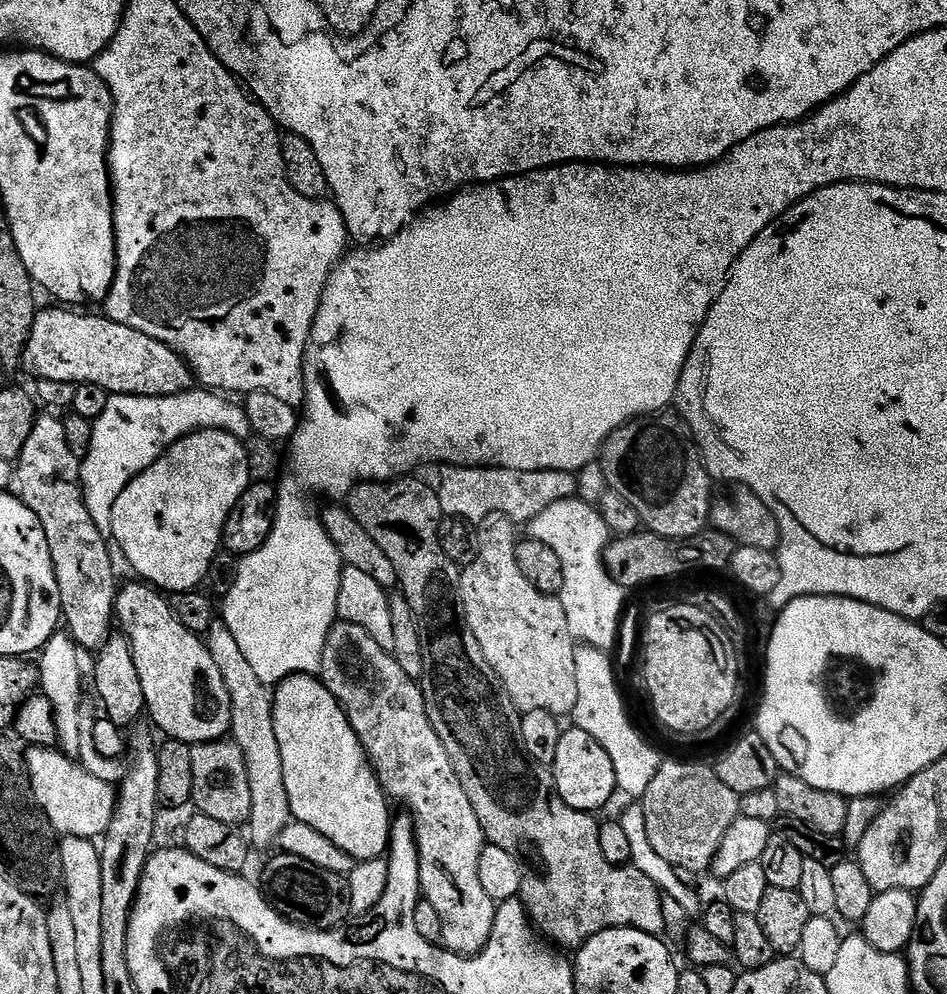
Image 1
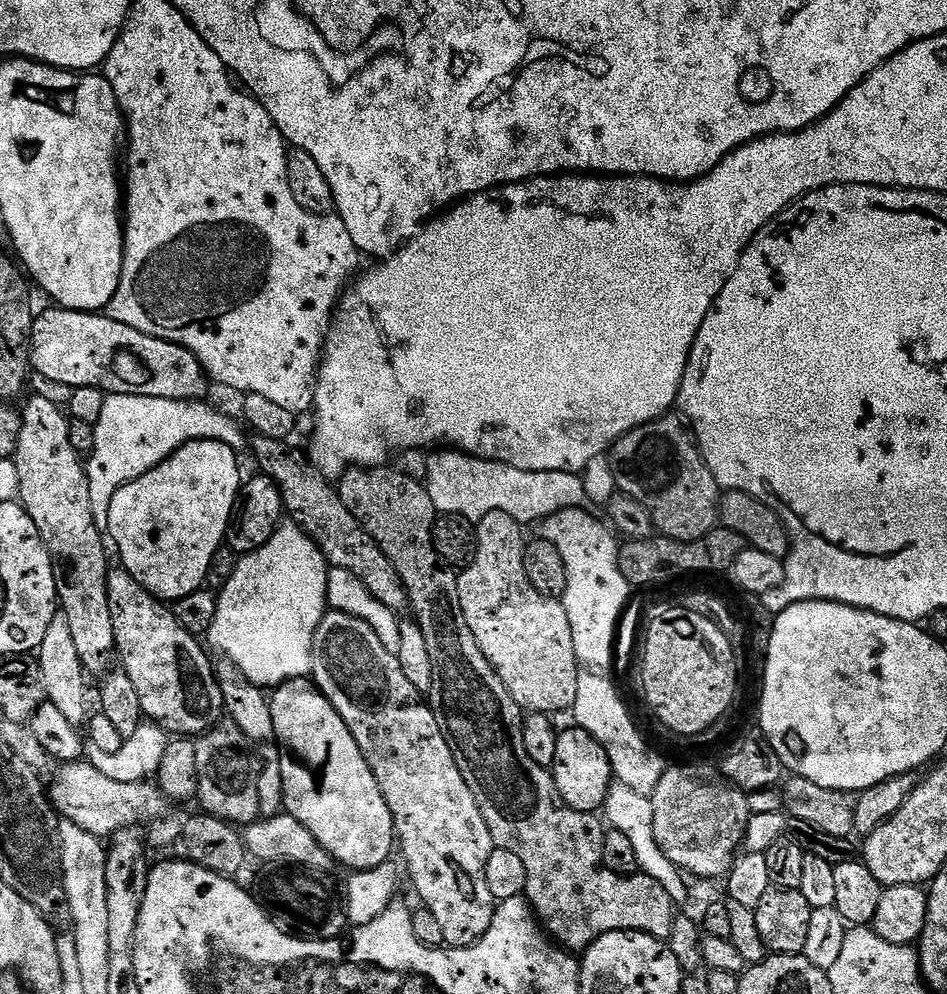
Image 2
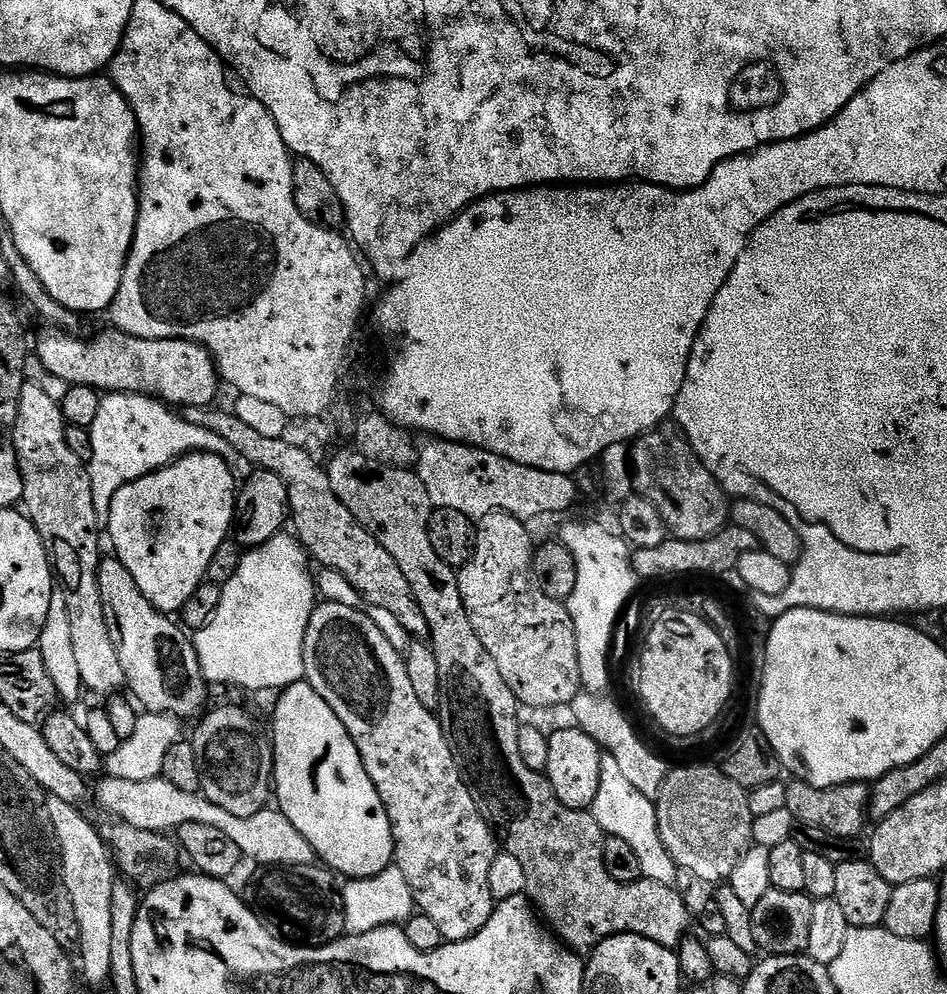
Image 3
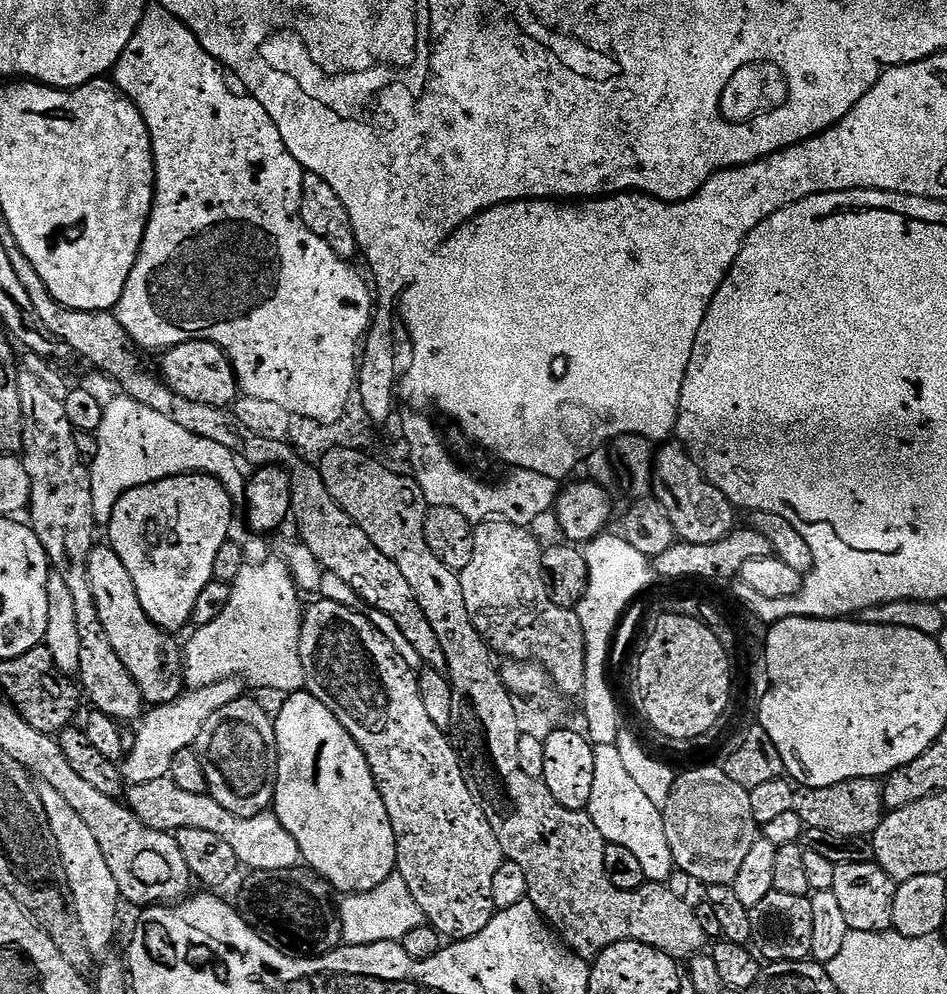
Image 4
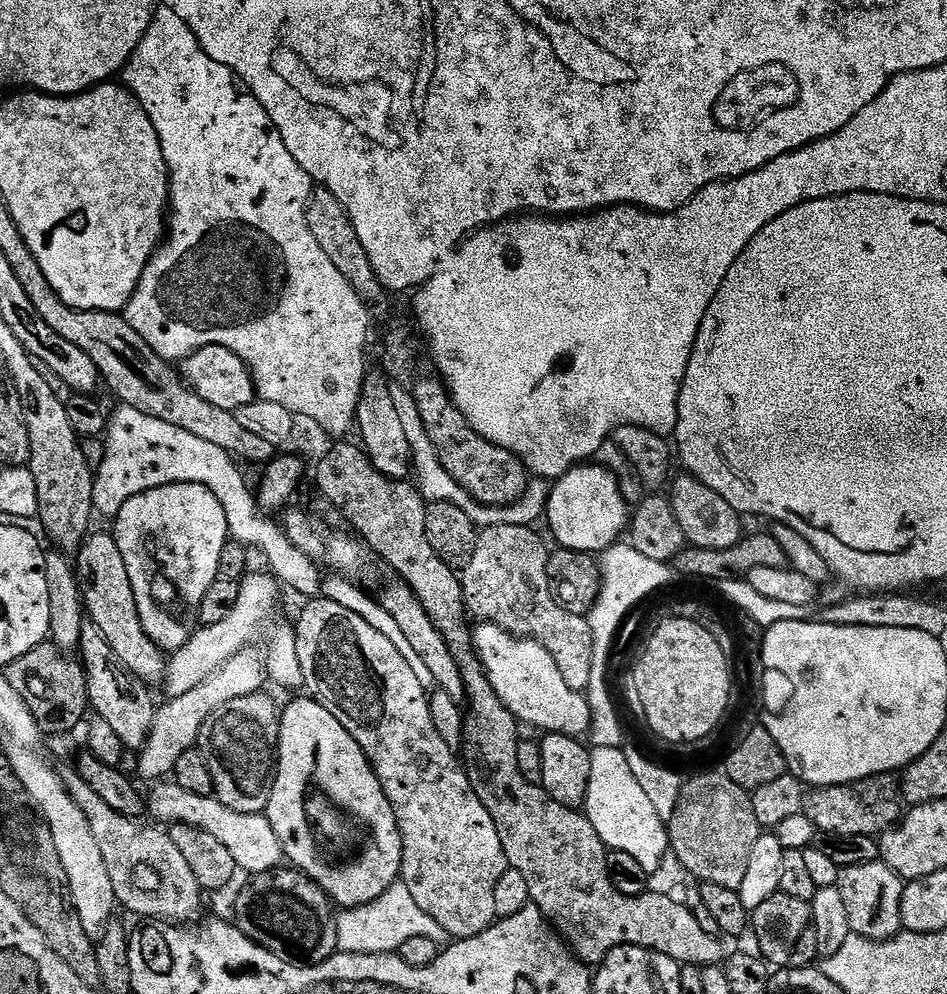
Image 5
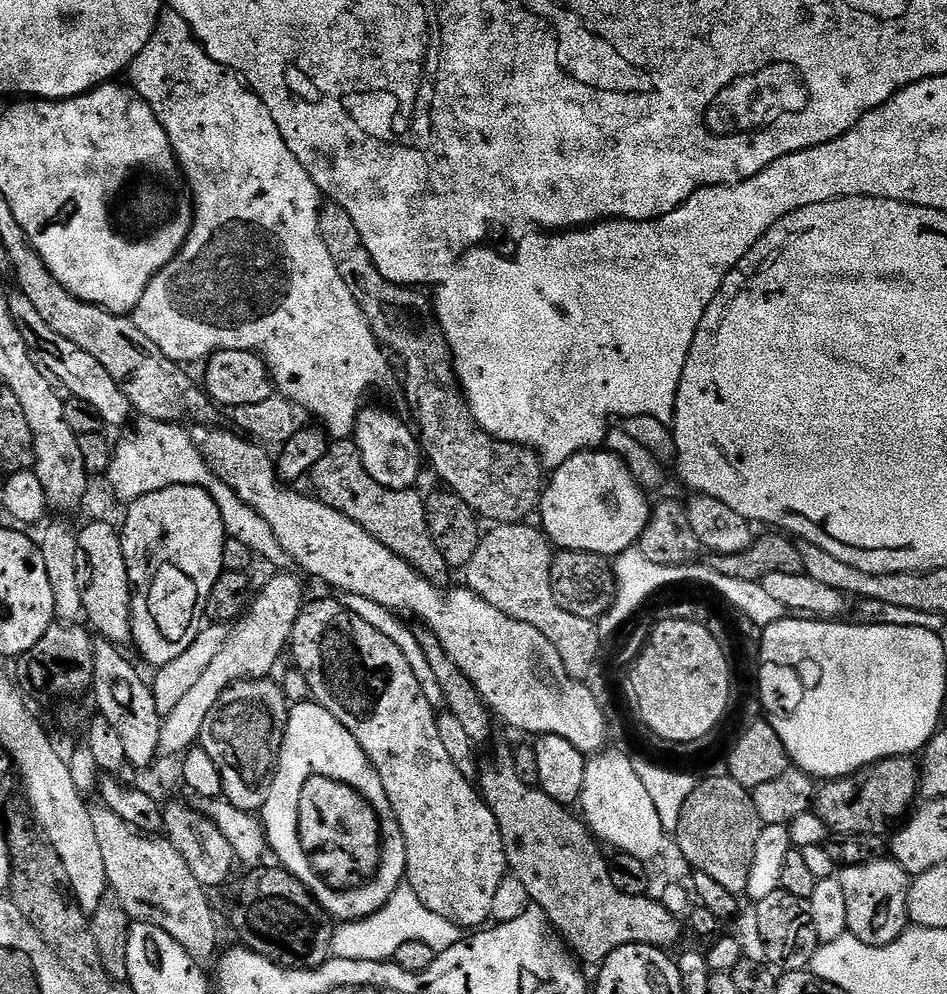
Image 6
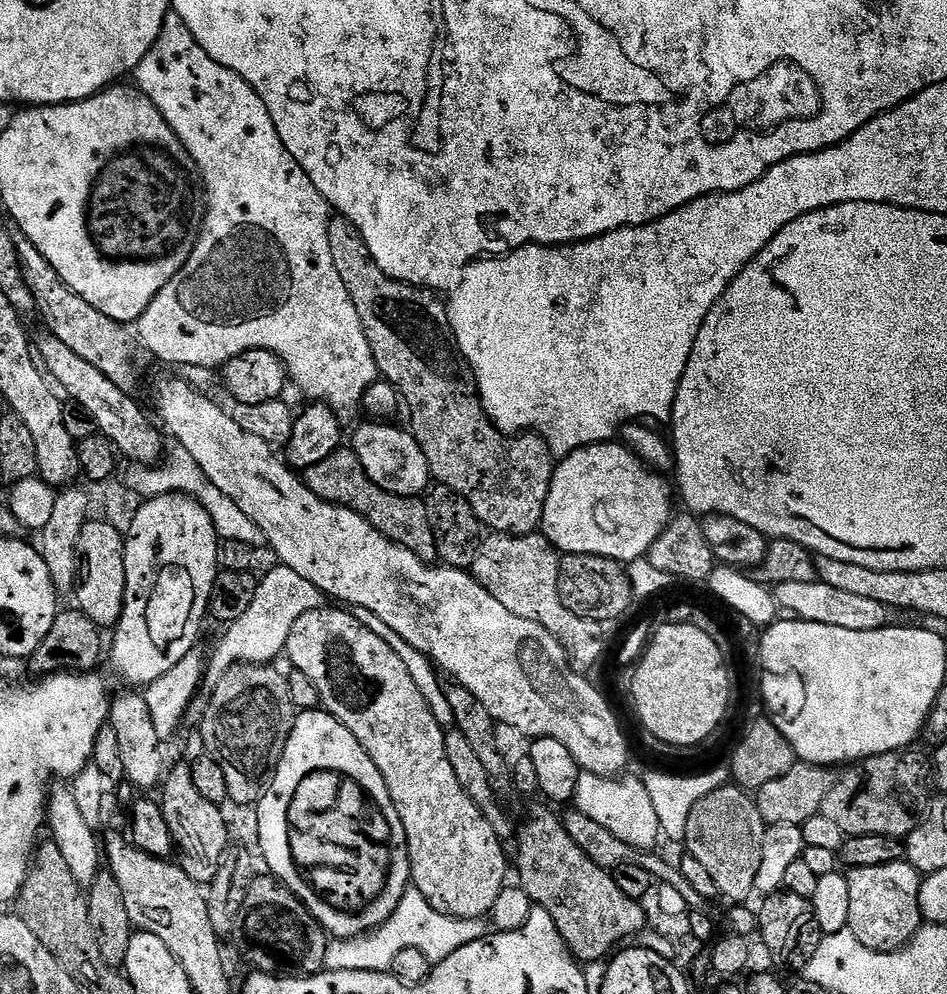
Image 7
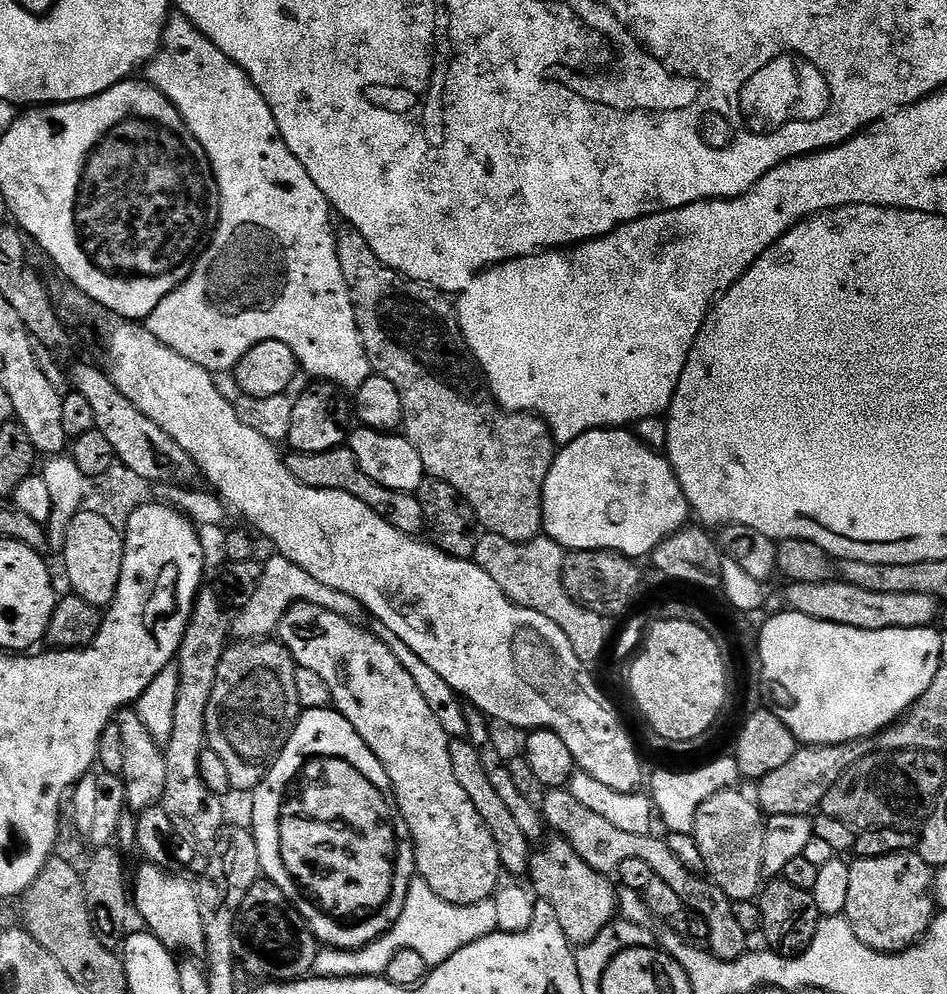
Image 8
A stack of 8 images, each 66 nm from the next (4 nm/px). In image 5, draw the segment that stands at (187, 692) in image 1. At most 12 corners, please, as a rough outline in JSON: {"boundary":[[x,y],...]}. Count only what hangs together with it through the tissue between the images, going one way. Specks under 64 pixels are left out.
{"boundary":[[111,531],[74,556],[87,619],[139,680],[159,685],[164,649],[142,630]]}

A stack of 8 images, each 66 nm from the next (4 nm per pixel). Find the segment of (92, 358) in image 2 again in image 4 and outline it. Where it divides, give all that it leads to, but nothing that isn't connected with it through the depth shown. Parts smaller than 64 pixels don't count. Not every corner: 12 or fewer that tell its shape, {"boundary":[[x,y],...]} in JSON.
{"boundary":[[209,340],[163,353],[174,394],[215,408],[236,403],[236,372]]}

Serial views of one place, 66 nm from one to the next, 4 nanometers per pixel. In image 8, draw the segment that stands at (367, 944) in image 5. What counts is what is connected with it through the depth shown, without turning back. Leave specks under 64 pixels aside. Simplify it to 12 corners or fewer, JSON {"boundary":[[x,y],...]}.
{"boundary":[[413,879],[385,936],[324,950],[324,978],[380,978],[394,954],[425,965],[497,931],[492,902],[459,906]]}

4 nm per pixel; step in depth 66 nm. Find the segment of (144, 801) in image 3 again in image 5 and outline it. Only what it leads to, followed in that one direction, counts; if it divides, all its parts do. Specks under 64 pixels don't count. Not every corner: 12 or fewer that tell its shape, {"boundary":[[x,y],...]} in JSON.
{"boundary":[[160,782],[146,812],[214,834],[241,873],[281,867],[267,815]]}

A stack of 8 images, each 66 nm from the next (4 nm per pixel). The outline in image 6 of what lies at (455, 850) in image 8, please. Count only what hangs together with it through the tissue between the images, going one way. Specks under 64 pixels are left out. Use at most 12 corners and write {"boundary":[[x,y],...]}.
{"boundary":[[336,598],[290,641],[370,758],[406,883],[462,930],[509,871],[483,796],[386,634]]}

